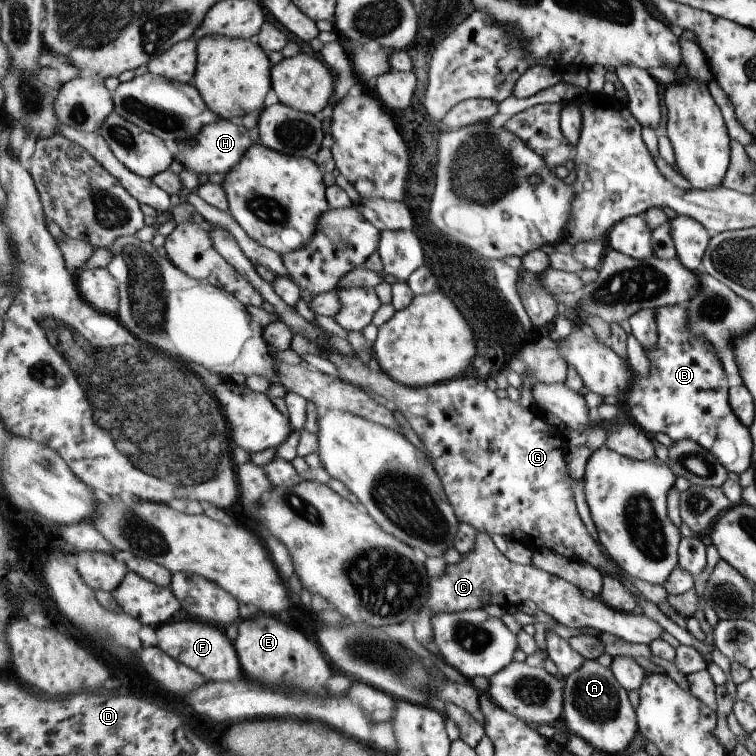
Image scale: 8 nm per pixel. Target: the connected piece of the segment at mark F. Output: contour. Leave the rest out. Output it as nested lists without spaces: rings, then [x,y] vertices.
[[[183,620],[183,622],[170,621],[157,628],[158,644],[165,654],[175,658],[181,664],[191,666],[202,674],[208,682],[241,681],[247,677],[240,662],[240,656],[227,634],[220,626],[209,626],[209,623]]]

